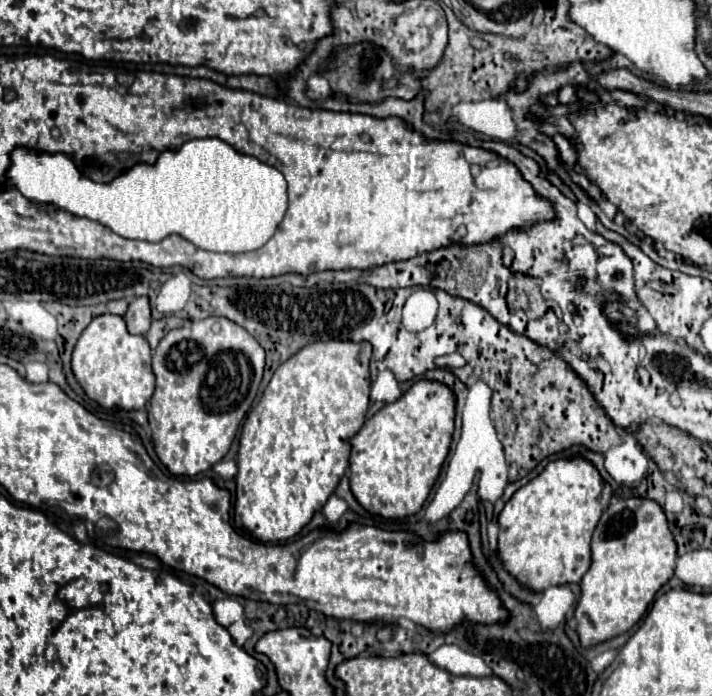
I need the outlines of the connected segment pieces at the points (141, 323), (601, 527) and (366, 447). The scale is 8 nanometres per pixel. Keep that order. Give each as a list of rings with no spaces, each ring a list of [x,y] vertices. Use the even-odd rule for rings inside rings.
[[[140,296],[134,298],[128,306],[128,312],[124,314],[126,324],[128,324],[128,332],[130,334],[146,334],[152,322],[152,314],[150,314],[150,298],[148,296]]]
[[[614,498],[608,510],[602,514],[594,536],[592,536],[592,566],[584,574],[580,588],[582,596],[576,606],[576,620],[578,620],[578,636],[584,648],[592,648],[604,640],[610,640],[618,634],[628,632],[648,610],[656,592],[672,578],[676,566],[676,540],[670,532],[668,518],[662,506],[650,498]]]
[[[422,378],[362,426],[352,440],[350,488],[368,512],[404,518],[424,506],[450,450],[454,408],[456,396],[448,386]]]

